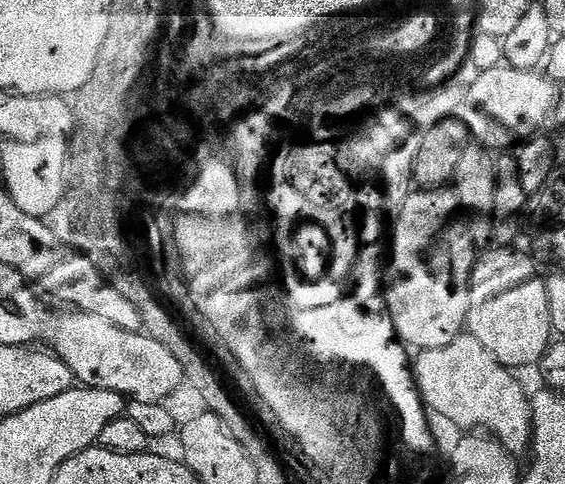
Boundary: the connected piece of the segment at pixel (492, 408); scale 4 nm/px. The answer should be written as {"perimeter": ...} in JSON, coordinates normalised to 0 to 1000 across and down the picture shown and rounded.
{"perimeter":[[[818,692],[791,717],[747,721],[729,756],[745,826],[765,851],[789,862],[816,890],[857,890],[883,913],[903,940],[938,926],[943,909],[943,839],[938,814],[913,787],[910,773],[848,709],[848,700]]]}

